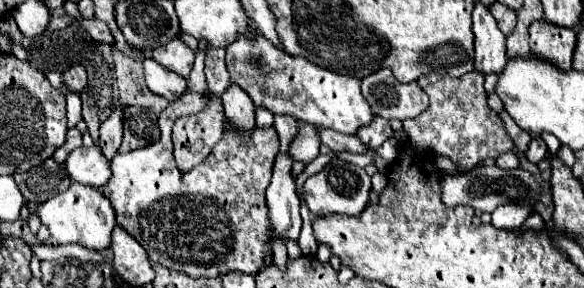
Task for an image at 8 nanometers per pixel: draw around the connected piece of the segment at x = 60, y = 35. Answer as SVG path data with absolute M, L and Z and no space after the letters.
M65 27L59 31L47 29L45 33L41 33L37 37L29 37L29 39L25 37L19 43L29 53L29 63L43 73L49 69L61 73L63 69L67 69L67 65L73 65L73 63L85 63L87 65L89 83L79 93L79 97L83 101L83 121L89 127L89 135L97 143L99 141L99 125L109 117L109 113L113 113L113 109L119 103L119 91L117 91L117 81L115 81L115 65L113 65L113 57L111 57L113 45L99 43L99 41L93 41L91 37L85 37L83 31L77 27Z

